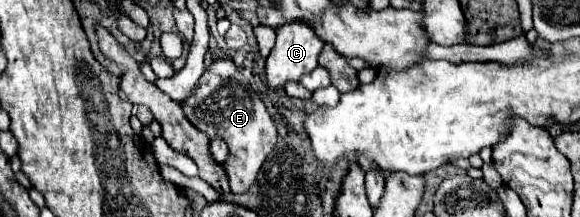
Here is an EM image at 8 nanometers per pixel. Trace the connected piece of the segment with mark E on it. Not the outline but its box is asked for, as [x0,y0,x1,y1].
[181,60,277,194]

